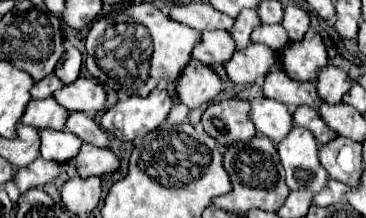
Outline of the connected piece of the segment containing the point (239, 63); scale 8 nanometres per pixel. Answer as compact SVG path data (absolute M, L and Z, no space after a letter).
M252 42L248 50L238 50L224 68L234 84L254 84L256 78L264 78L278 62L280 56L276 50Z

